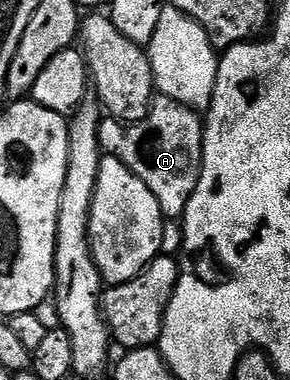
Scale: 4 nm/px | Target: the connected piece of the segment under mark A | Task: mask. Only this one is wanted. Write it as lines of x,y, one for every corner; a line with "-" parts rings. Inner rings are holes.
158,96
150,103
150,109
139,122
127,125
125,122
119,122
117,118
103,117
98,129
98,139
107,155
120,159
137,178
144,180
144,184
148,184
148,192
156,196
156,204
160,204
163,215
167,219
178,220
186,213
188,200
192,200
192,192
200,180
203,129
204,122
199,111
190,110
171,98

